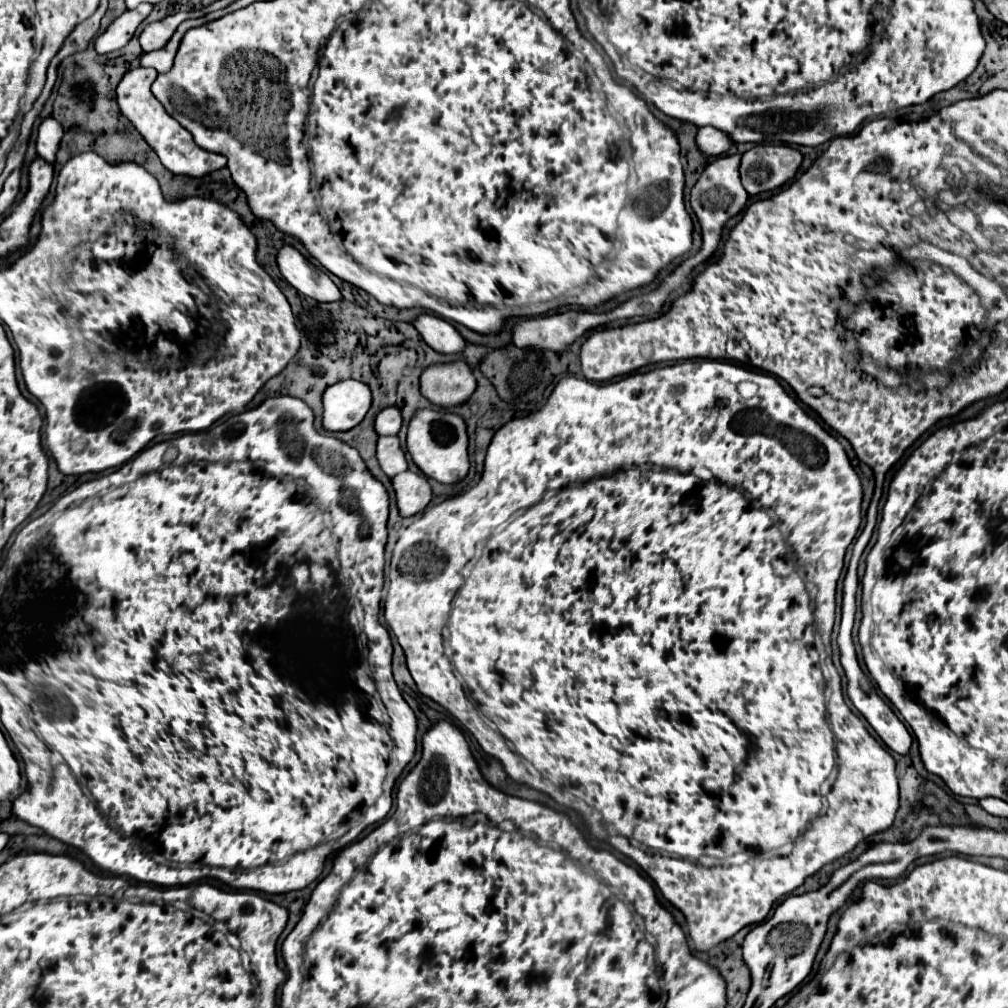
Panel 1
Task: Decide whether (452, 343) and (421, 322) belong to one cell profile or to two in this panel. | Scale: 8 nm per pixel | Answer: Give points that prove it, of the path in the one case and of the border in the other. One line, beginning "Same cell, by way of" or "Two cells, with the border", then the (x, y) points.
Same cell, by way of (448, 332)

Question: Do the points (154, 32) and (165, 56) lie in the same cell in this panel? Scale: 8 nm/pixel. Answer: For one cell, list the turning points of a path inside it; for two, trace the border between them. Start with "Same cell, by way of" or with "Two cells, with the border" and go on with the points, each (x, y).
Two cells, with the border (144, 52), (156, 51), (165, 47), (173, 33), (177, 30), (177, 27), (183, 21), (189, 19)

